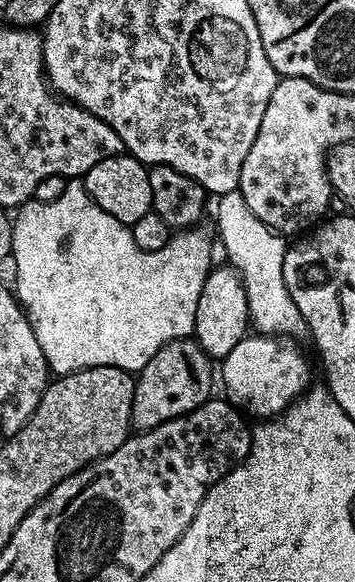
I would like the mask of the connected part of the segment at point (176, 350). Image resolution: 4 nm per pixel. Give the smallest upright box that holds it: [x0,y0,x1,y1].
[131,339,215,431]

